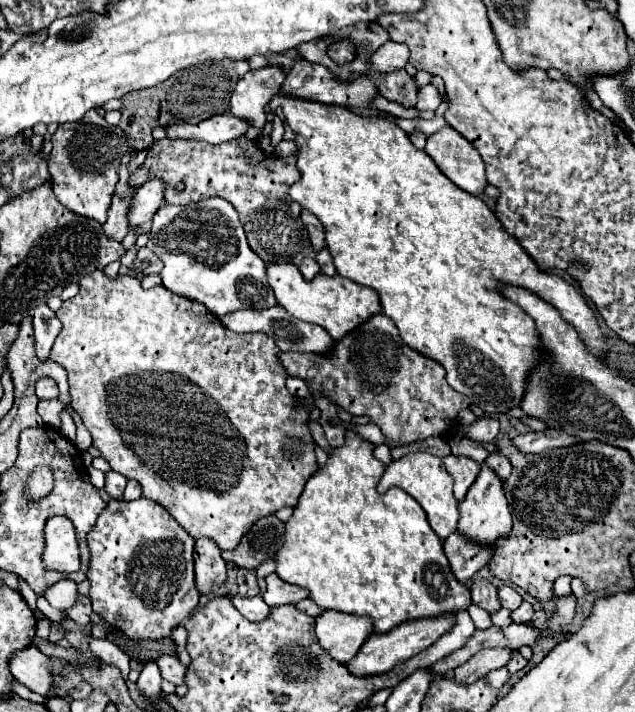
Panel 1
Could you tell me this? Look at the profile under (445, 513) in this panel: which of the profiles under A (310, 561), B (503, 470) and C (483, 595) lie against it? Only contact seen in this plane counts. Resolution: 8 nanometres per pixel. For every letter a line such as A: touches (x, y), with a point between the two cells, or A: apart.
A: touches (412, 498)
B: apart
C: apart

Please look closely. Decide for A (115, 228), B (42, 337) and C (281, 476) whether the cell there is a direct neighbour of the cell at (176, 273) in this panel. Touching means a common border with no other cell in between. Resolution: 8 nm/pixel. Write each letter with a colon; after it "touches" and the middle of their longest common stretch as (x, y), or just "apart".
A: apart
B: apart
C: touches (191, 300)

